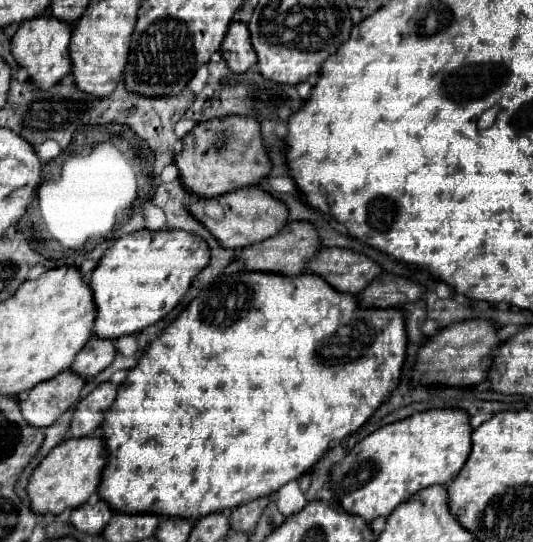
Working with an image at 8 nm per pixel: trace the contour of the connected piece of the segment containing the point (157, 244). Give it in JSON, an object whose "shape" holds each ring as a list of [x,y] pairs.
{"shape":[[[137,230],[121,236],[115,244],[103,254],[99,260],[89,284],[93,288],[93,298],[97,306],[95,334],[101,338],[119,338],[125,334],[135,334],[155,322],[159,322],[165,314],[169,314],[177,302],[183,298],[193,278],[209,264],[211,250],[203,238],[195,238],[195,234],[183,234],[183,230]]]}

